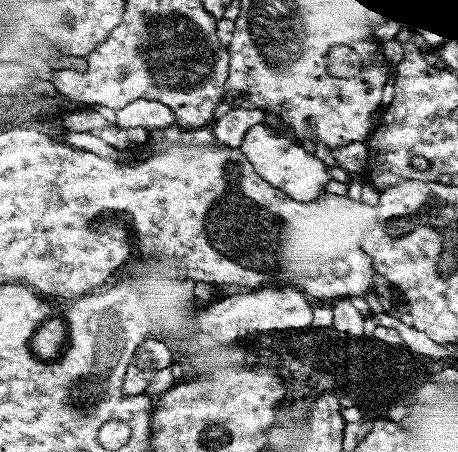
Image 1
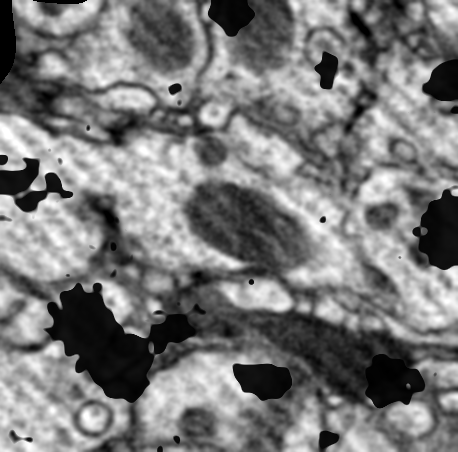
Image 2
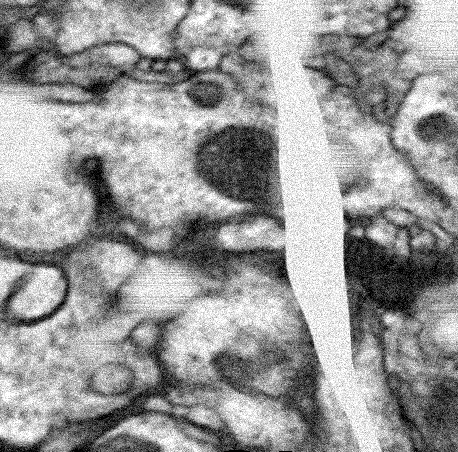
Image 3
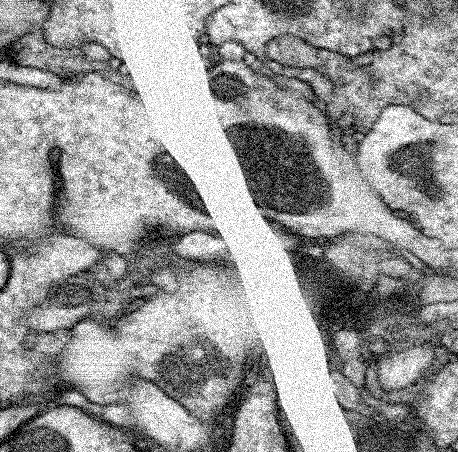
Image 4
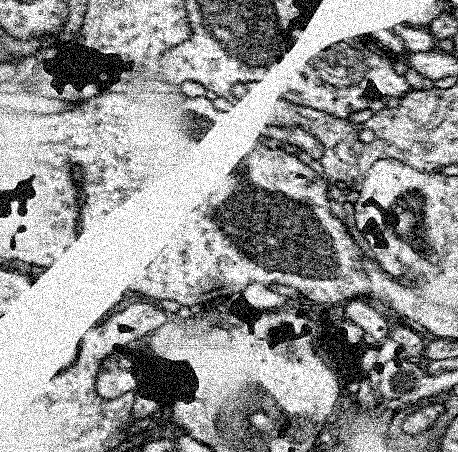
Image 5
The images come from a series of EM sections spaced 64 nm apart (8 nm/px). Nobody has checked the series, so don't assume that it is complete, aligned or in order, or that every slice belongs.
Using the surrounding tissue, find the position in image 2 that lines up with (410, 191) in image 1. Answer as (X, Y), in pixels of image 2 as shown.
(391, 177)

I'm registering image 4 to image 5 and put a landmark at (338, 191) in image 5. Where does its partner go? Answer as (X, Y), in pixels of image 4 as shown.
(340, 130)

